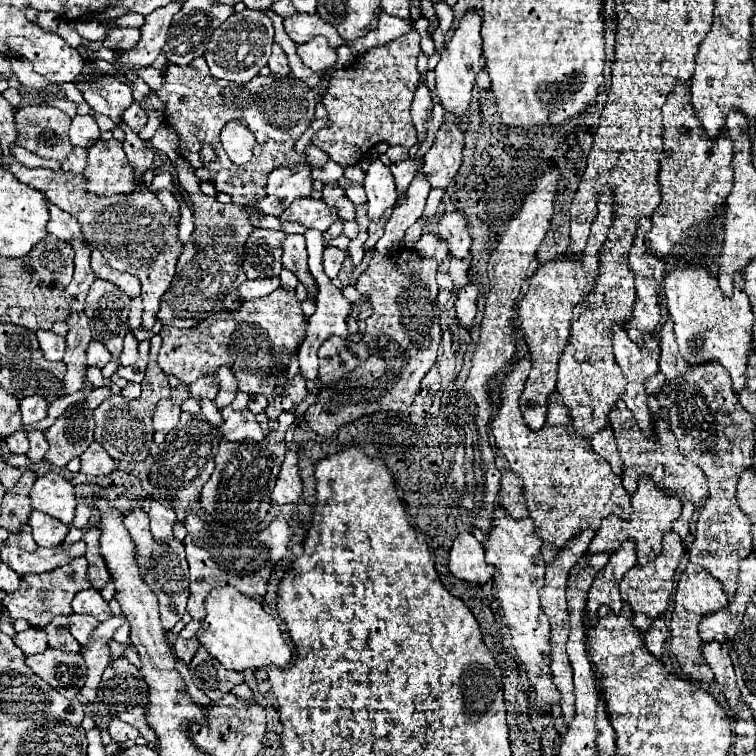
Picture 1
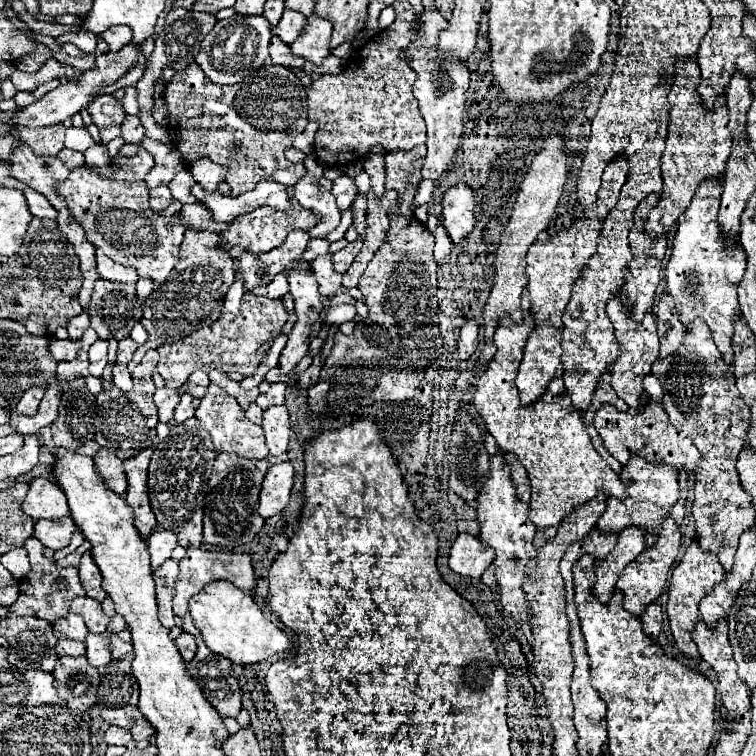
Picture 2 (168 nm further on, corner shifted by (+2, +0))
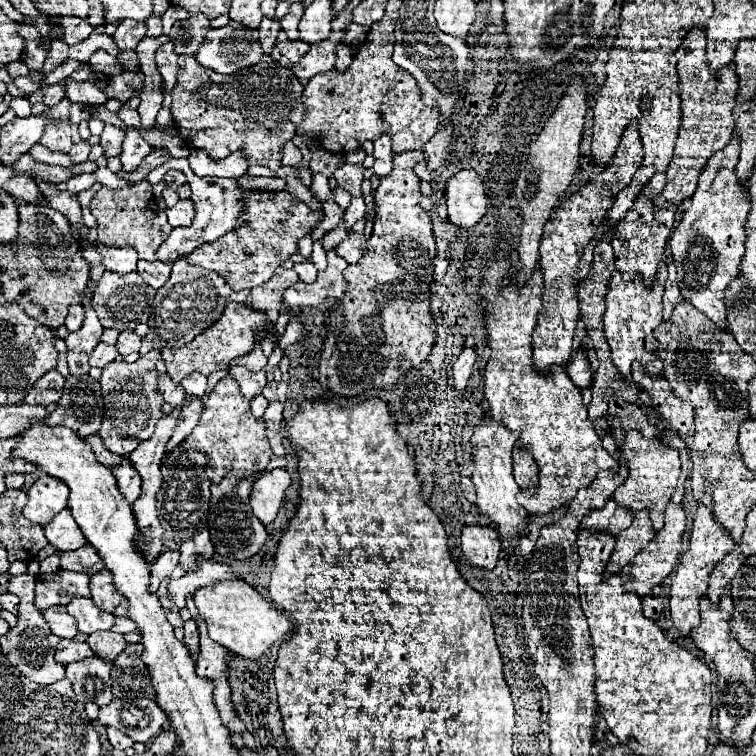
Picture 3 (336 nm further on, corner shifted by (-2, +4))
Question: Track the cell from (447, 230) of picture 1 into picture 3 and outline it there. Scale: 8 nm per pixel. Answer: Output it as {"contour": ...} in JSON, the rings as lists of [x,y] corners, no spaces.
{"contour":[[[464,169],[446,183],[446,207],[450,223],[458,227],[472,227],[485,215],[484,185],[474,169]]]}

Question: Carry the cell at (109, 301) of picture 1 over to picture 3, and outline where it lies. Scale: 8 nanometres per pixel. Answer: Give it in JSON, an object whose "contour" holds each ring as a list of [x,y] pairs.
{"contour":[[[104,271],[92,295],[92,309],[96,311],[100,323],[104,327],[112,327],[118,331],[134,331],[138,323],[146,323],[152,311],[156,291],[144,283],[144,279],[134,271],[128,275],[118,275],[112,271]]]}

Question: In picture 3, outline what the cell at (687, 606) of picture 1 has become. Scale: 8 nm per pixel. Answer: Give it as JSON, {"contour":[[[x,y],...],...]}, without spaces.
{"contour":[[[698,505],[696,517],[694,517],[692,535],[690,535],[690,547],[682,555],[682,561],[680,561],[680,565],[676,569],[674,579],[672,579],[672,585],[670,585],[670,615],[672,615],[674,627],[682,635],[688,637],[690,631],[700,625],[698,603],[700,603],[700,597],[708,589],[710,573],[714,571],[714,565],[718,565],[718,561],[722,561],[722,557],[726,557],[732,551],[734,551],[732,537],[726,533],[726,529],[714,525],[714,517],[712,517],[712,511],[708,507]]]}

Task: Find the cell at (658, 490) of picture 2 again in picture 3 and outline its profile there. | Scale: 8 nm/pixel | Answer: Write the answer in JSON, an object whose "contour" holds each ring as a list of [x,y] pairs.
{"contour":[[[628,431],[624,437],[624,443],[622,443],[622,449],[620,449],[620,457],[622,457],[622,461],[618,461],[618,463],[626,465],[628,479],[614,491],[612,499],[618,505],[628,507],[632,513],[648,509],[652,513],[654,529],[660,531],[664,525],[664,509],[666,509],[672,493],[676,491],[676,483],[680,477],[678,451],[666,443],[648,441],[638,431]]]}

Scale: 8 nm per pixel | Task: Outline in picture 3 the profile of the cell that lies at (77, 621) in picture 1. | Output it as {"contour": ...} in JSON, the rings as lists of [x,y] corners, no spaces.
{"contour":[[[52,607],[44,613],[44,619],[48,621],[50,629],[54,631],[54,635],[58,637],[76,637],[78,635],[78,625],[74,621],[74,617],[70,617],[70,613],[66,613],[66,607]]]}

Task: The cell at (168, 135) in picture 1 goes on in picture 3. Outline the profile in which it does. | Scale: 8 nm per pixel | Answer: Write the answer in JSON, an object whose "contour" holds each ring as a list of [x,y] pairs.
{"contour":[[[190,15],[184,21],[176,21],[170,31],[170,41],[174,51],[180,55],[196,55],[202,39],[210,29],[210,19],[206,15]]]}

